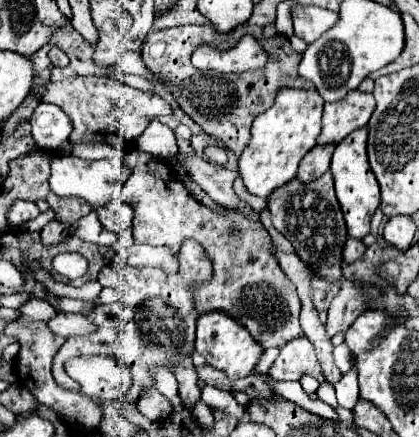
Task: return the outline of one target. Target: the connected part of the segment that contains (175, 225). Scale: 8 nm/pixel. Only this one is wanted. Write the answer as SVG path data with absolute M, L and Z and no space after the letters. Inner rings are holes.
M138 148L130 150L126 154L126 166L132 170L130 178L126 180L126 188L122 188L122 200L130 202L134 208L134 242L136 244L150 244L150 246L168 246L172 252L178 252L180 244L184 238L194 238L198 240L210 260L214 262L214 276L210 282L196 286L194 290L194 300L196 300L196 310L200 314L210 312L210 310L226 310L230 316L238 318L244 322L244 326L250 330L250 334L264 346L284 346L292 338L302 334L298 316L300 316L300 298L296 294L296 286L288 280L288 276L282 272L278 258L274 256L274 244L268 234L268 230L262 226L260 220L250 220L246 218L238 208L226 208L222 214L216 210L200 204L178 180L174 170L168 166L168 162L142 152ZM230 228L236 228L236 234L230 234Z

